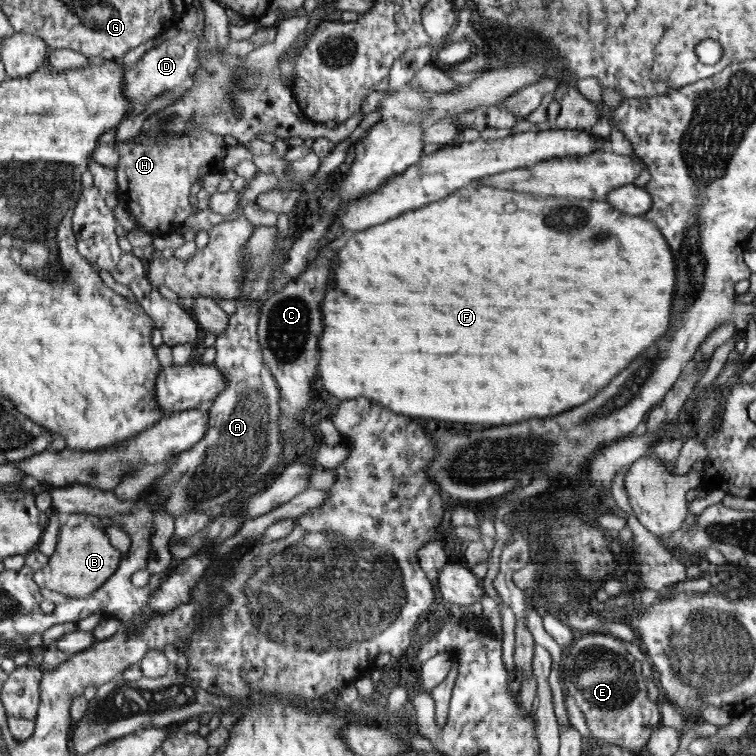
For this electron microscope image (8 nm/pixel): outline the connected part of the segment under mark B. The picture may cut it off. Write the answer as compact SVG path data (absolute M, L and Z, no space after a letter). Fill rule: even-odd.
M74 513L63 518L58 532L58 545L49 557L47 566L37 568L33 579L38 586L60 592L70 598L88 598L96 593L102 585L118 570L120 550L114 550L106 532L104 524L92 514Z

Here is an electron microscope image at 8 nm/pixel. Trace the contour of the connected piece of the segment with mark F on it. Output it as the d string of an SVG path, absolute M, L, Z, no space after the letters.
M484 180L473 181L422 209L404 212L390 222L356 232L346 240L344 248L338 250L338 258L333 262L334 282L330 282L330 294L326 296L326 306L322 306L322 310L326 310L326 332L322 333L320 342L322 386L341 401L366 397L406 416L444 422L498 426L560 414L590 400L600 386L606 386L668 330L668 310L674 290L674 256L670 252L672 250L654 222L643 216L626 216L606 201L535 196L486 185Z

